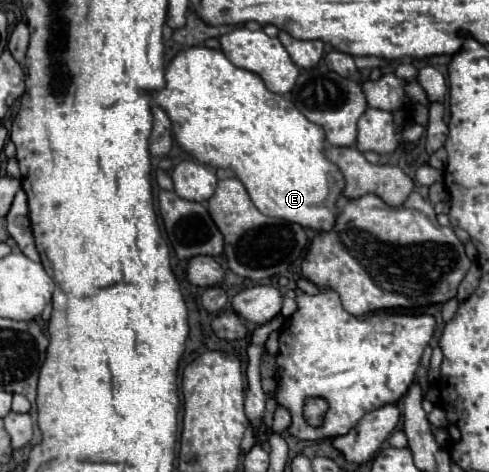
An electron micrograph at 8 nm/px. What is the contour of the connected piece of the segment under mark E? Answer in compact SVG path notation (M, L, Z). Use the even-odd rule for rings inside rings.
M193 46L181 50L165 70L165 88L153 92L153 100L167 112L173 134L179 146L195 156L199 162L213 168L229 168L243 182L249 198L265 216L277 216L311 228L313 232L329 232L339 216L337 200L345 188L341 170L325 158L325 130L309 122L285 96L273 94L265 88L263 80L243 68L233 66L221 50Z

